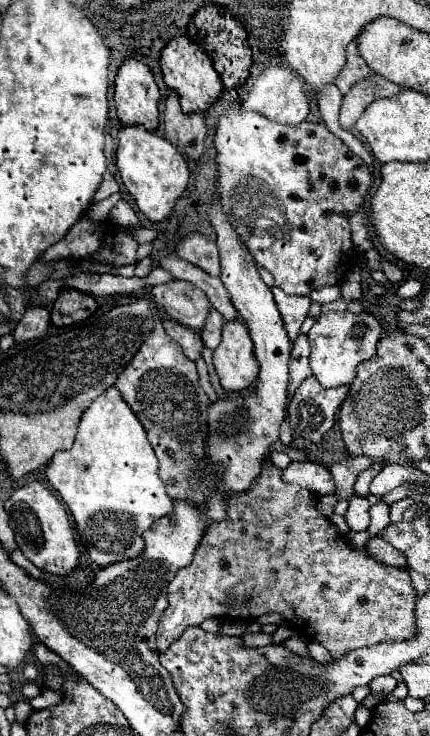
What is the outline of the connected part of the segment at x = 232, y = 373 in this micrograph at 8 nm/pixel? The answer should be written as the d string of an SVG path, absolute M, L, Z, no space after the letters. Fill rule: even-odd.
M242 319L224 323L222 341L214 349L214 367L226 391L240 391L256 381L258 363L254 359L254 345Z

